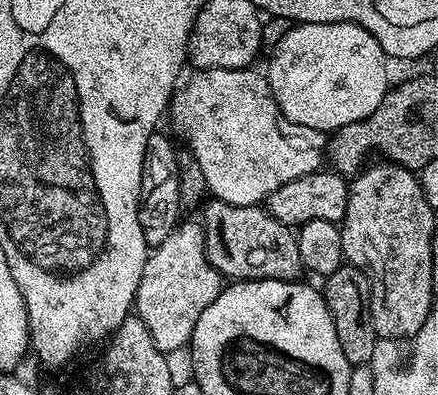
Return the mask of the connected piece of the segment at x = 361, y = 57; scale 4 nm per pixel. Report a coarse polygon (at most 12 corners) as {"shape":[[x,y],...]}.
{"shape":[[351,21],[295,23],[265,68],[279,112],[334,131],[387,94]]}

